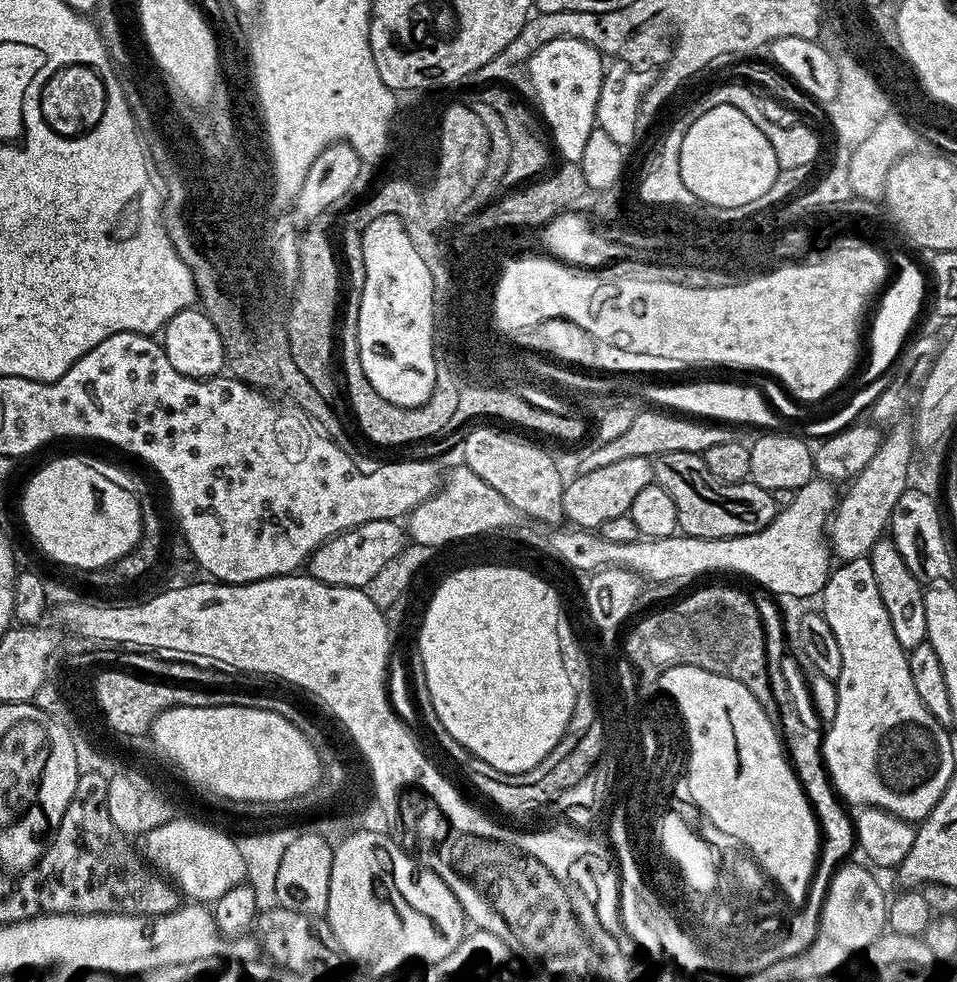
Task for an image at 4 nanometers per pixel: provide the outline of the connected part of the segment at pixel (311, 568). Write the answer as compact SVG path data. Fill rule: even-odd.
M395 520L366 522L349 532L331 536L325 544L315 548L306 561L307 575L339 588L367 589L368 583L383 567L401 559L404 540L406 544L405 529Z

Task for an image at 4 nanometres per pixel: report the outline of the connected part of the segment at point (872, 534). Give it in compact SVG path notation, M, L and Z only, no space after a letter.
M901 418L888 429L874 458L867 462L861 472L855 474L847 485L848 493L839 497L827 525L826 536L837 561L868 556L871 546L889 527L898 498L902 498L902 494L908 491L907 471L914 457L913 421Z

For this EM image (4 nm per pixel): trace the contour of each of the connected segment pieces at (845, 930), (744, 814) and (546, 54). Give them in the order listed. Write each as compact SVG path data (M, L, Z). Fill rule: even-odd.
M844 862L831 873L828 893L820 908L820 928L832 944L844 952L863 953L874 941L883 936L888 926L886 889L875 880L873 871L863 863Z
M683 664L667 668L664 672L659 673L658 686L662 690L672 692L672 696L676 696L676 700L680 700L680 705L684 707L684 716L688 716L688 728L692 728L692 769L690 769L692 772L692 796L696 796L696 800L700 800L700 808L704 808L704 812L708 812L708 816L712 816L712 820L715 820L720 828L733 832L734 838L743 838L752 845L756 856L760 856L760 860L764 860L764 864L768 864L768 872L772 872L772 876L776 876L776 880L780 880L779 891L783 895L788 895L790 903L796 904L795 906L803 905L803 900L808 896L808 883L812 880L812 871L815 873L818 868L818 849L822 844L822 833L812 805L809 804L808 797L804 795L804 789L800 787L800 780L796 777L789 757L786 755L786 748L782 743L782 736L777 725L766 714L766 710L762 710L762 706L758 706L758 698L754 698L754 694L750 694L750 690L746 690L746 686L742 686L742 682L734 682L734 678L719 676L713 672L702 670L698 666Z
M554 38L553 40L545 39L543 41L544 45L533 54L528 60L528 80L532 83L532 92L536 95L536 104L540 107L540 112L544 115L544 120L548 123L548 128L552 131L552 138L550 137L551 143L554 145L556 143L556 148L558 151L564 155L563 159L570 164L579 164L582 154L586 150L586 142L590 138L593 128L597 127L596 122L596 107L598 106L598 94L602 90L602 82L606 75L606 69L604 69L605 57L597 50L595 43L579 40L578 38Z

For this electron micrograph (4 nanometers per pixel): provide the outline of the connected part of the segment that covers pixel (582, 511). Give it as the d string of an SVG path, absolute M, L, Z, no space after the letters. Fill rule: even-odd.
M647 456L622 458L622 462L602 466L602 470L581 472L574 478L574 482L564 486L562 494L564 520L580 530L599 530L609 520L629 515L634 498L638 498L638 493L653 483L652 460Z

